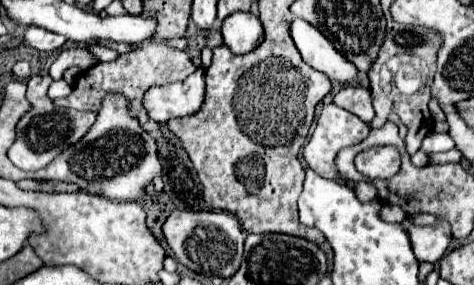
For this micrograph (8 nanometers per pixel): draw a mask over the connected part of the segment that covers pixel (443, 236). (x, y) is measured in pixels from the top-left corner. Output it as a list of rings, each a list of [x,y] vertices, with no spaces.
[[[403,219],[401,227],[409,233],[409,241],[417,261],[437,263],[445,255],[449,247],[449,235],[451,235],[449,225],[445,225],[445,221],[437,221],[433,225],[421,227],[409,219]]]

